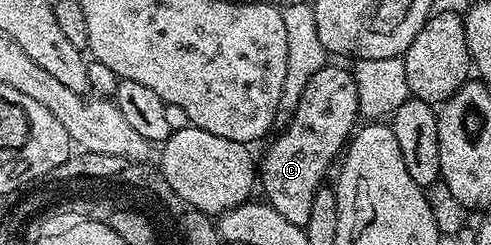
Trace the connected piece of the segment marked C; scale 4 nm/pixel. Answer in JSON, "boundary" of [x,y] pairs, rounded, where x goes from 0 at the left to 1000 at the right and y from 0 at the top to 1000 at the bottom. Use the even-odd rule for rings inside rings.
{"boundary":[[[666,261],[642,294],[623,367],[615,376],[601,478],[570,551],[546,596],[546,616],[525,661],[525,743],[538,755],[536,804],[591,914],[621,922],[631,898],[631,849],[640,849],[640,800],[652,780],[676,645],[690,649],[705,584],[727,527],[725,478],[735,478],[729,359],[715,282]],[[627,482],[668,482],[668,547],[644,498]],[[660,727],[660,731],[658,731]]]}

